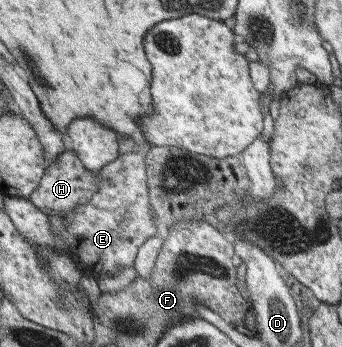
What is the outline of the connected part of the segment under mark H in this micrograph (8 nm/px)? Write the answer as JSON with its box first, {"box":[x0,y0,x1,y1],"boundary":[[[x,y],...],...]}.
{"box":[28,150,99,215],"boundary":[[[66,150],[59,153],[54,161],[46,166],[46,171],[40,178],[39,187],[31,193],[28,200],[45,214],[67,215],[76,205],[88,203],[88,200],[95,195],[99,189],[97,174],[98,172],[92,172],[83,166],[75,151]]]}

